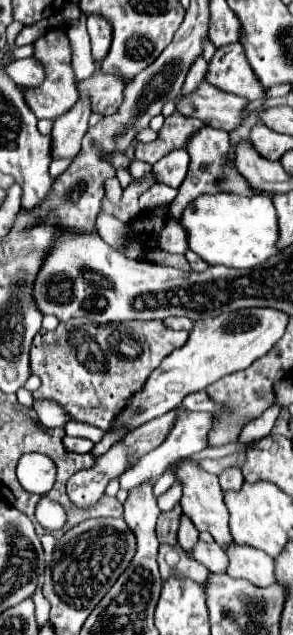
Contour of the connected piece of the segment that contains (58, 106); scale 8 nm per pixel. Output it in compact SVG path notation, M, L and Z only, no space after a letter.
M68 25L52 27L48 29L40 39L34 41L34 59L42 59L44 63L44 83L40 87L24 87L24 101L28 103L28 109L38 119L56 119L64 115L78 99L76 95L76 77L72 71L72 45L68 41Z

